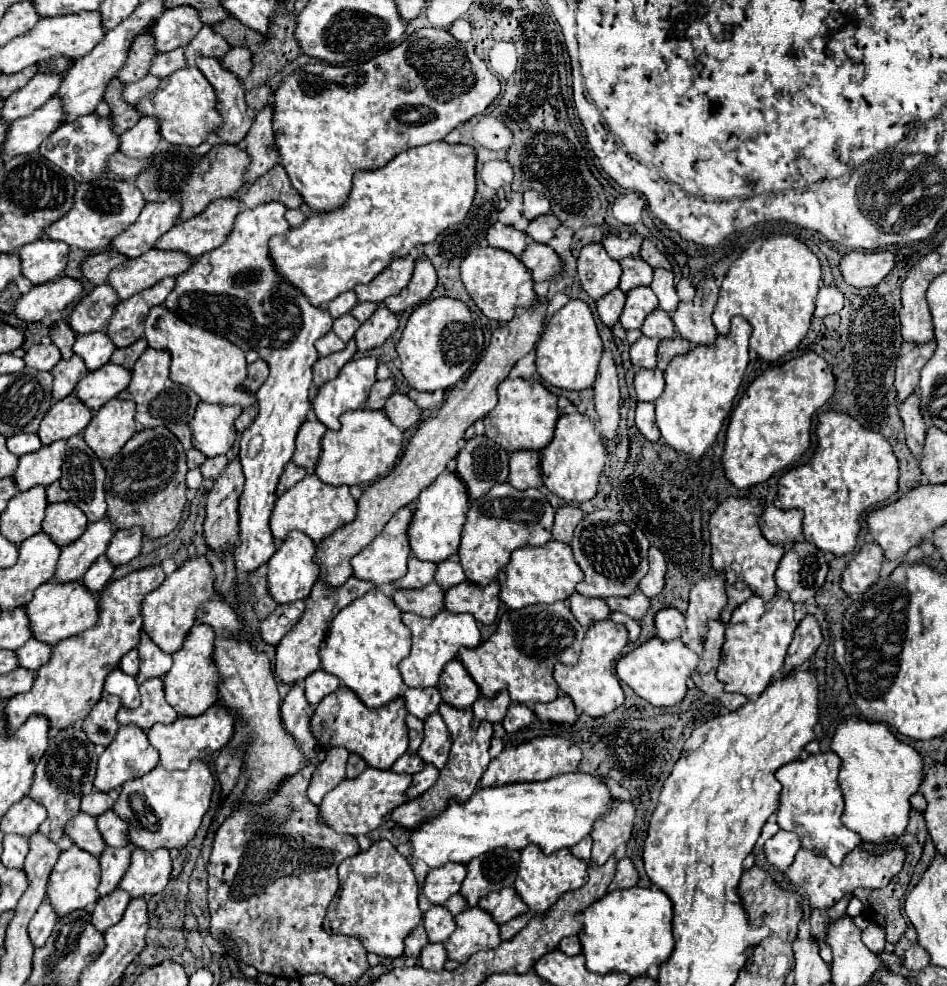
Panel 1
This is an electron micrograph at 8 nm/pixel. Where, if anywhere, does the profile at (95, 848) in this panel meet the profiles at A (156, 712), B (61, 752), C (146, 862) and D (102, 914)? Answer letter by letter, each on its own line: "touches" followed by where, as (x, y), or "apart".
A: apart
B: touches (68, 821)
C: apart
D: apart

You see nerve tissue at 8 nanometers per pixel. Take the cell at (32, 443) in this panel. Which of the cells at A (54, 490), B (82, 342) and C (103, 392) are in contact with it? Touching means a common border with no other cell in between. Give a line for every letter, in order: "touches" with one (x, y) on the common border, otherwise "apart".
A: apart
B: apart
C: apart

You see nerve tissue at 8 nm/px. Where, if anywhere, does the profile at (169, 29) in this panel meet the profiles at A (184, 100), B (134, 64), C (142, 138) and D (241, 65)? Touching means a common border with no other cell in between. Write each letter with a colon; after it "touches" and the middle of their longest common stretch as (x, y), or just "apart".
A: apart
B: touches (154, 42)
C: apart
D: apart

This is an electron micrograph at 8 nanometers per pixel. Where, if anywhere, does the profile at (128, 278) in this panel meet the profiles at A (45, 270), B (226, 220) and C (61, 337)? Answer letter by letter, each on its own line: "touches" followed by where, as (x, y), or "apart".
A: apart
B: touches (176, 250)
C: apart

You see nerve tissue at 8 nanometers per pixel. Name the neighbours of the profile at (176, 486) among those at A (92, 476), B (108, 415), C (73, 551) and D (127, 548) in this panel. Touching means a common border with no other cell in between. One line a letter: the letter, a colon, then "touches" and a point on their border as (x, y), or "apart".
A: touches (104, 490)
B: touches (122, 447)
C: touches (112, 522)
D: touches (133, 526)

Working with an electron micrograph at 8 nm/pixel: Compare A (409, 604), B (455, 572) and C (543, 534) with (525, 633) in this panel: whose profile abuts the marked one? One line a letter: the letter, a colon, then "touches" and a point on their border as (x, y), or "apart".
A: apart
B: apart
C: apart

